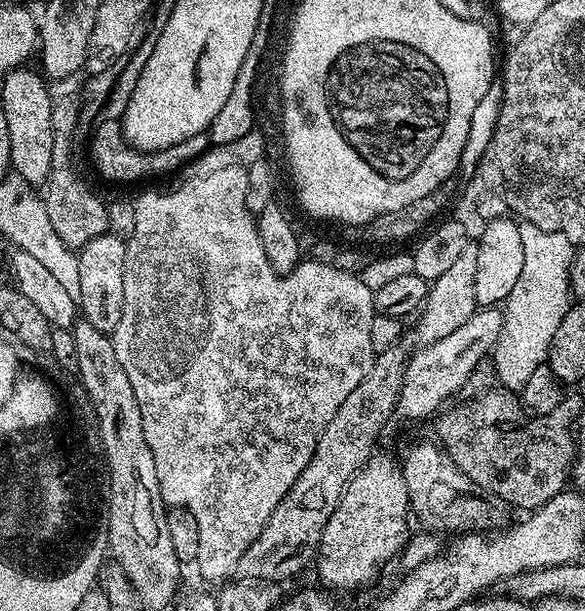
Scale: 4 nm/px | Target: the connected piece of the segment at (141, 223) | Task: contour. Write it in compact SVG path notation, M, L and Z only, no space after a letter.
M253 129L232 143L208 148L201 158L185 168L181 174L182 181L169 193L159 193L152 189L140 198L135 198L134 231L127 238L128 250L124 256L124 314L110 335L118 363L122 363L126 379L130 379L130 387L134 387L134 399L138 399L146 447L150 447L150 455L154 455L154 471L158 475L160 488L159 500L163 504L165 501L165 506L190 511L190 515L194 515L198 521L199 546L194 565L200 568L201 575L208 581L223 582L237 572L238 559L242 559L246 547L250 547L250 543L262 535L262 527L266 527L274 507L282 503L286 491L294 487L298 475L302 475L306 463L310 463L318 439L330 419L334 419L338 407L342 407L350 391L354 391L354 387L358 387L358 383L368 377L374 356L370 347L374 290L366 287L359 275L311 259L301 260L294 271L285 274L276 273L274 267L270 267L270 259L266 259L266 251L262 251L256 217L246 207L247 168L264 155L264 137L258 131Z

